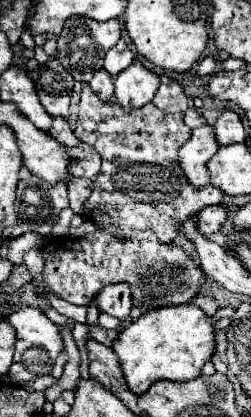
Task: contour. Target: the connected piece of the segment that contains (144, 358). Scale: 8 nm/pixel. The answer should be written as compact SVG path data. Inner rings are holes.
M198 305L150 309L118 335L112 349L122 363L130 391L142 395L158 379L190 381L198 377L204 363L210 361L216 351L216 327L212 317L206 315Z

